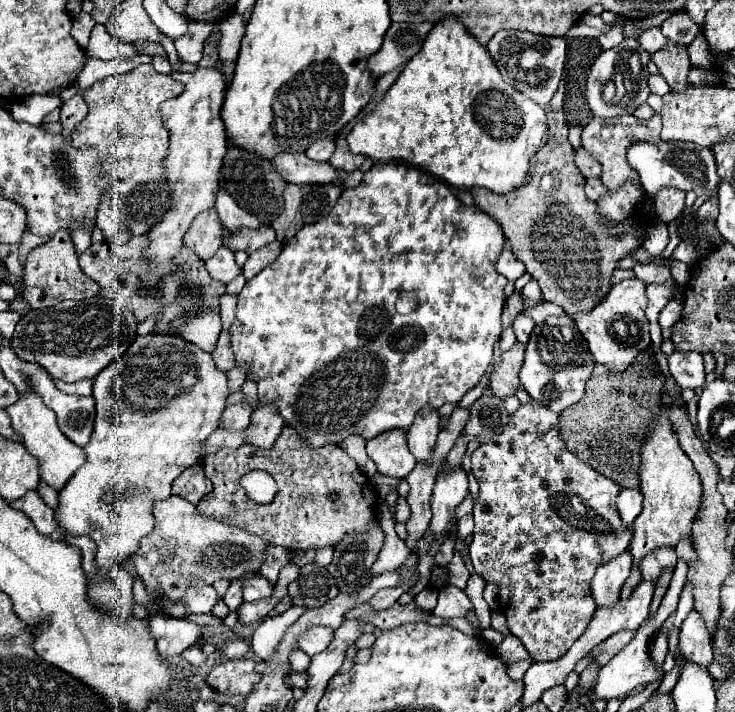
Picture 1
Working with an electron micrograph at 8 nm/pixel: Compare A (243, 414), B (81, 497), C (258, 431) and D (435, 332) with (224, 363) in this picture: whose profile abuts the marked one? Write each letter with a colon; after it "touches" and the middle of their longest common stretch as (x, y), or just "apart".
A: apart
B: touches (216, 366)
C: apart
D: touches (231, 347)

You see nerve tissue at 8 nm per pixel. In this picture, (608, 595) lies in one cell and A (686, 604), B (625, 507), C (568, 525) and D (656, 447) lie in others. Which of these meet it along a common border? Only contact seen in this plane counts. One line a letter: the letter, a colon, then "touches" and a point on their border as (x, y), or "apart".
A: apart
B: apart
C: touches (596, 570)
D: touches (629, 572)

